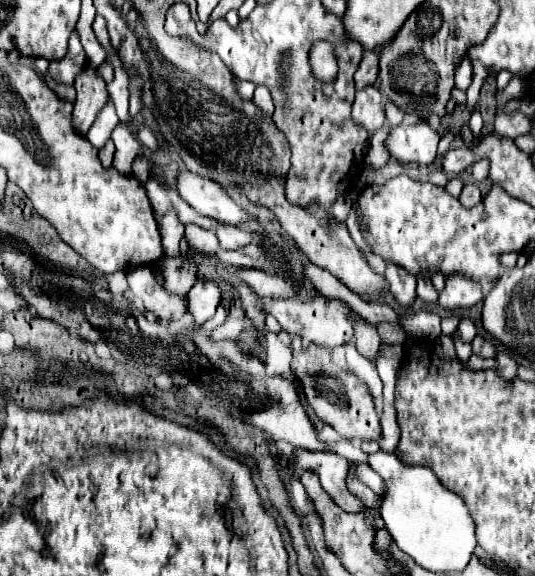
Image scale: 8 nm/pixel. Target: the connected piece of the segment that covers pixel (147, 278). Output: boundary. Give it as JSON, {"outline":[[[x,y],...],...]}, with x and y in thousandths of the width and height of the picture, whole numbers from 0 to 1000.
{"outline":[[[249,465],[237,472],[237,490],[249,510],[267,524],[271,542],[286,542],[305,559],[342,552],[342,545],[350,545],[350,514],[308,503],[293,479],[293,465]]]}

